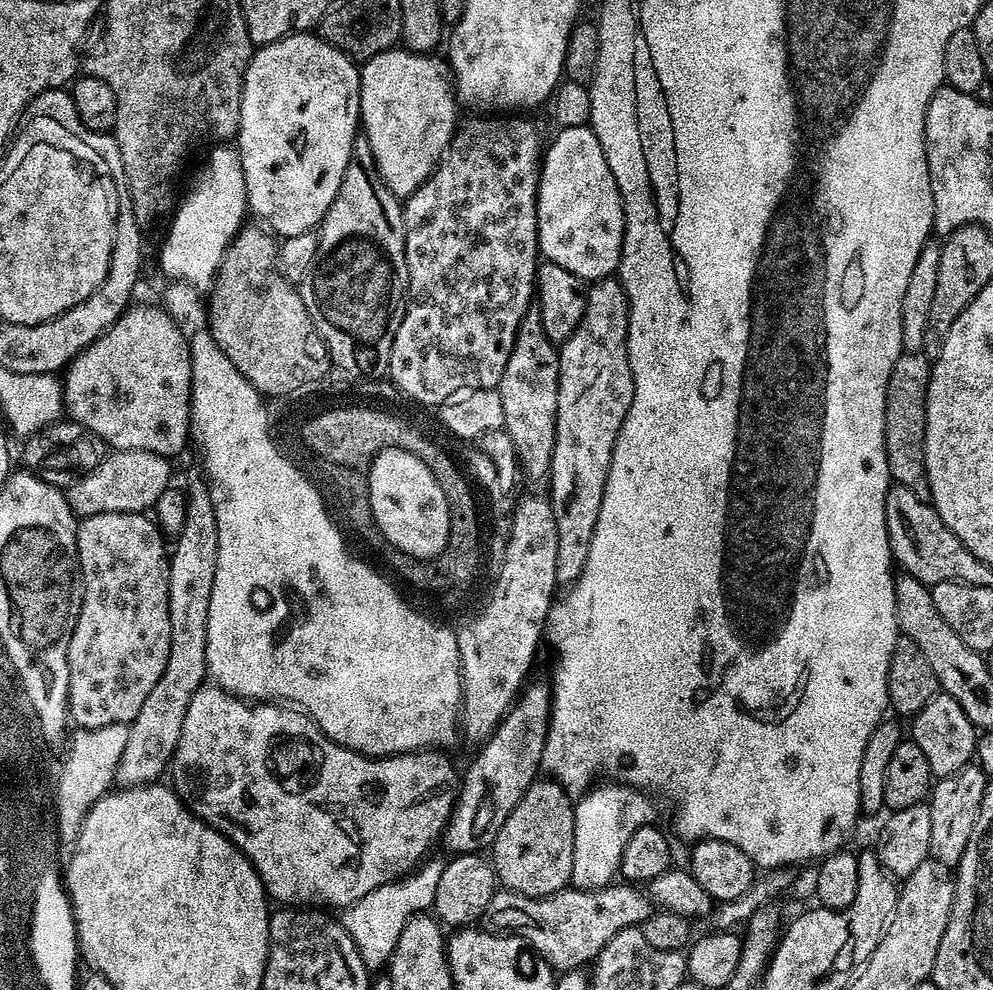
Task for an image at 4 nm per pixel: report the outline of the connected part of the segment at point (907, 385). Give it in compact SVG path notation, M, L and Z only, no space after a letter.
M901 355L888 383L884 441L893 481L924 498L930 492L924 447L928 433L928 387L932 381L933 365L924 356L908 355Z

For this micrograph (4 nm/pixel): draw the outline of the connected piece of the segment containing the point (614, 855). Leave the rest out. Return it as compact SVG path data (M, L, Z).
M604 782L604 785L593 787L583 793L576 804L576 841L574 842L574 874L572 884L583 885L584 860L588 864L600 864L608 860L608 868L614 874L620 872L622 858L630 838L638 830L655 825L656 804L649 793L630 788L619 782Z

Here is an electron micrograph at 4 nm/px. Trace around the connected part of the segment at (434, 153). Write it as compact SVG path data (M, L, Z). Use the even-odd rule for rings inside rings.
M407 50L382 52L364 64L360 74L358 112L364 115L362 132L368 135L368 144L372 147L372 156L376 159L376 168L381 178L388 183L389 190L396 198L410 197L427 183L451 148L461 123L462 108L454 91L454 77L449 61L432 59L436 58Z

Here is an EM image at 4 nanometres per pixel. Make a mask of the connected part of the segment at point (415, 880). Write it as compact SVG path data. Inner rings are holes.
M435 871L433 873L423 872L409 875L386 888L379 888L366 894L366 898L362 898L343 913L344 928L352 935L361 953L366 954L369 965L375 966L375 964L382 963L383 960L384 963L391 961L392 951L398 946L409 919L421 910L428 910L433 907L434 896L432 891L438 886L440 877ZM391 896L396 901L392 901Z

